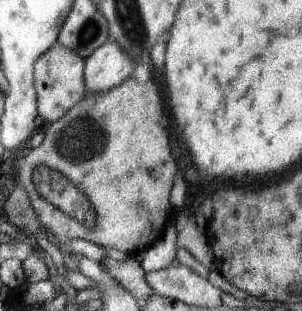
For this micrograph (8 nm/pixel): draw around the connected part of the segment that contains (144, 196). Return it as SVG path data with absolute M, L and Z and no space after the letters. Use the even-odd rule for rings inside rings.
M132 77L103 95L85 96L59 121L46 125L44 142L25 157L24 165L18 170L18 182L29 194L40 224L57 242L69 246L69 239L82 238L104 249L115 248L132 255L163 237L174 213L169 196L177 168L162 116L164 104L154 82L140 86ZM38 165L57 170L88 197L97 214L94 228L86 229L80 224L64 226L66 220L56 218L54 205L38 206L32 180L34 167Z

